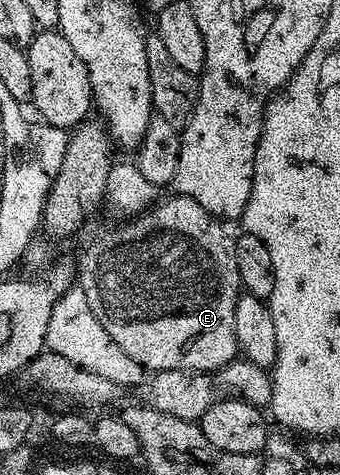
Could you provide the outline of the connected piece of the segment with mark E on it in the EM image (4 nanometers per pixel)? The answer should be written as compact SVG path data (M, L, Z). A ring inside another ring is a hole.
M174 193L173 198L158 201L149 207L143 214L138 214L132 220L121 224L117 231L109 230L102 238L93 238L85 246L81 254L81 262L76 263L75 278L82 292L87 296L87 304L91 304L91 312L95 312L95 320L107 328L107 336L135 360L147 372L159 370L218 370L234 361L238 357L237 341L235 340L235 304L241 297L241 281L239 280L239 268L235 264L235 238L224 230L222 223L208 214L195 200L187 196Z

